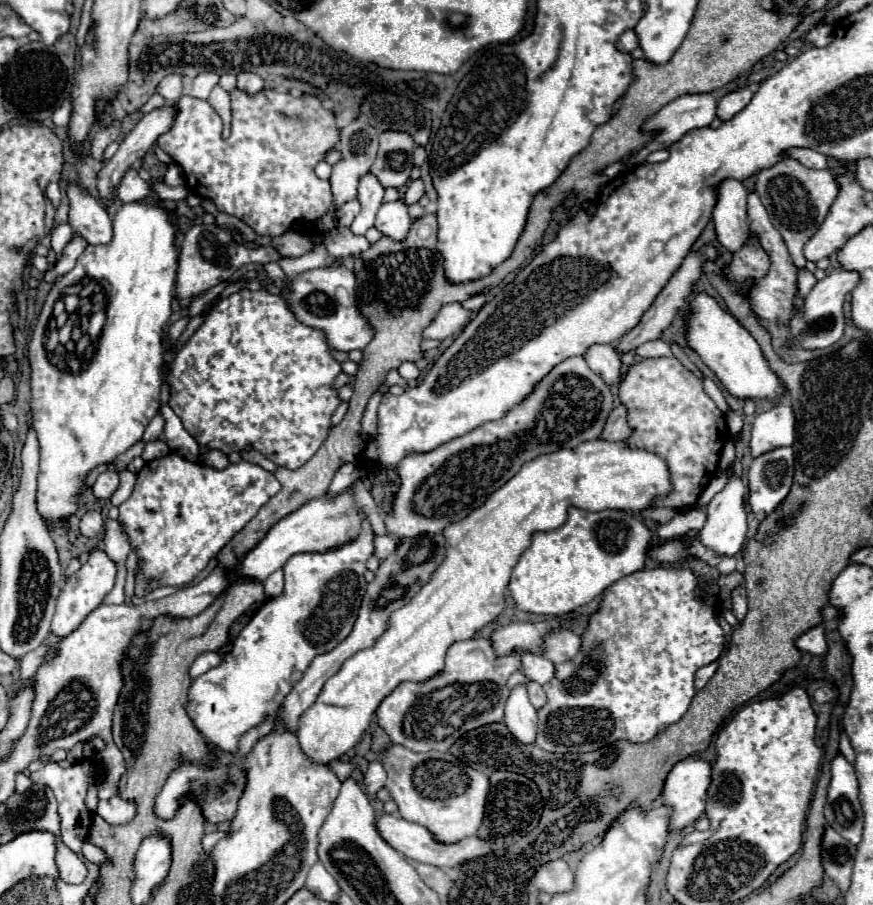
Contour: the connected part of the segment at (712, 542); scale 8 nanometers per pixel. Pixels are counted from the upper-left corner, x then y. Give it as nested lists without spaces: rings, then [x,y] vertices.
[[[732,473],[726,487],[710,501],[706,513],[708,519],[704,529],[700,531],[702,545],[718,553],[720,557],[734,557],[746,541],[746,485],[742,483],[742,479]]]

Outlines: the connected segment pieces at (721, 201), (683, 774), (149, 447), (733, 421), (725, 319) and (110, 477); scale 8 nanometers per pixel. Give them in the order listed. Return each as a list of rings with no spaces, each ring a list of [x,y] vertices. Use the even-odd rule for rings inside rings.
[[[726,179],[718,185],[718,203],[714,207],[712,221],[722,247],[736,253],[750,239],[750,223],[746,213],[746,189],[740,181]]]
[[[700,755],[682,759],[670,771],[658,803],[674,809],[670,829],[682,829],[694,823],[706,809],[706,789],[710,787],[712,763]]]
[[[163,440],[162,446],[159,443],[153,441],[146,444],[141,457],[145,462],[150,462],[154,459],[166,456],[170,452],[171,452],[170,448]]]
[[[729,410],[726,414],[727,427],[731,436],[734,436],[742,431],[743,418],[735,415],[732,410]]]
[[[698,293],[690,305],[690,319],[686,325],[686,339],[690,347],[702,357],[702,361],[714,371],[722,387],[738,399],[766,399],[780,403],[784,399],[786,387],[778,375],[770,369],[766,357],[760,351],[760,345],[754,337],[724,311],[710,295]]]
[[[112,469],[100,473],[94,487],[92,487],[96,499],[108,499],[116,489],[118,489],[118,473]]]

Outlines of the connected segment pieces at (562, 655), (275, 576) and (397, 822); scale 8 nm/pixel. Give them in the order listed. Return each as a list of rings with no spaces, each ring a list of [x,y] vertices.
[[[562,629],[560,633],[552,633],[546,637],[544,655],[554,663],[564,663],[564,661],[570,661],[578,653],[580,643],[582,643],[580,635],[572,633],[570,629]]]
[[[278,569],[264,581],[264,591],[268,597],[278,597],[282,593],[282,589],[284,589],[284,573],[282,573],[282,569]]]
[[[382,815],[378,819],[378,829],[380,829],[380,835],[384,837],[386,843],[390,843],[396,851],[400,851],[404,857],[408,859],[414,859],[414,861],[420,861],[420,863],[428,863],[428,865],[434,865],[434,867],[458,867],[462,863],[468,863],[468,861],[474,861],[478,857],[486,857],[490,853],[504,853],[502,849],[496,849],[492,845],[488,845],[482,837],[474,835],[474,837],[466,837],[454,845],[446,845],[442,841],[438,841],[426,827],[418,825],[418,823],[410,823],[402,817],[396,817],[396,815]]]

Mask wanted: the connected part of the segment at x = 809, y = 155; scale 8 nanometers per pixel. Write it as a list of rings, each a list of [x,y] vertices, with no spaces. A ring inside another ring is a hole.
[[[796,147],[796,149],[790,149],[788,155],[794,157],[794,159],[798,159],[802,165],[806,165],[806,167],[810,167],[810,169],[828,169],[826,157],[824,157],[822,153],[818,153],[818,151]]]

